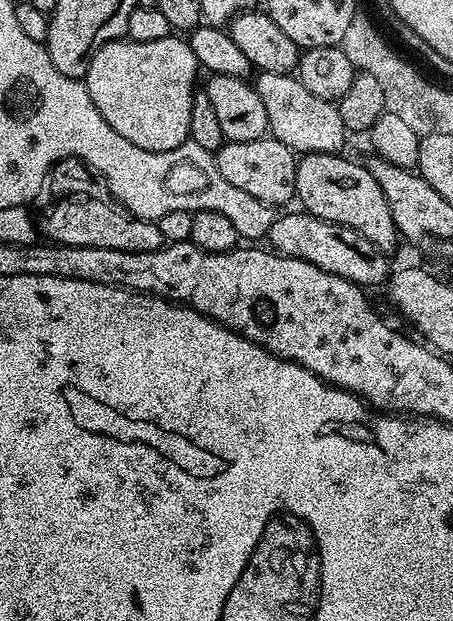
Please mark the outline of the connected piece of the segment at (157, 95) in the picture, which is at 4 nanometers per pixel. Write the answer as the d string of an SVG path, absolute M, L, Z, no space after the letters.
M182 37L110 42L91 57L85 75L89 96L93 104L97 104L97 112L105 116L105 124L109 124L113 132L125 136L129 144L137 144L137 148L145 148L149 152L169 152L189 138L189 112L193 112L193 96L197 93L195 77L201 74L201 67L197 56L193 56L190 41L183 39L182 42L179 38Z

